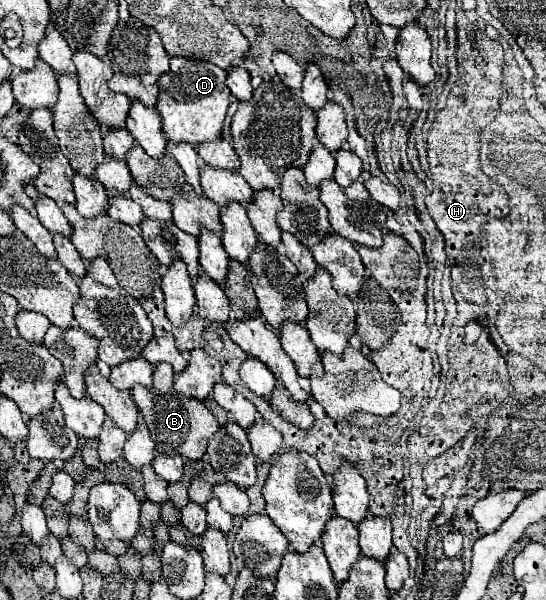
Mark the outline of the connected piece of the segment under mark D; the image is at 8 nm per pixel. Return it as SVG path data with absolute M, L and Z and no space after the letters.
M171 58L171 68L157 80L159 96L157 96L157 110L161 114L161 128L169 140L175 142L189 142L193 146L201 142L209 142L221 136L221 126L225 120L225 112L229 108L229 88L225 86L225 70L211 62L191 60L191 58Z

